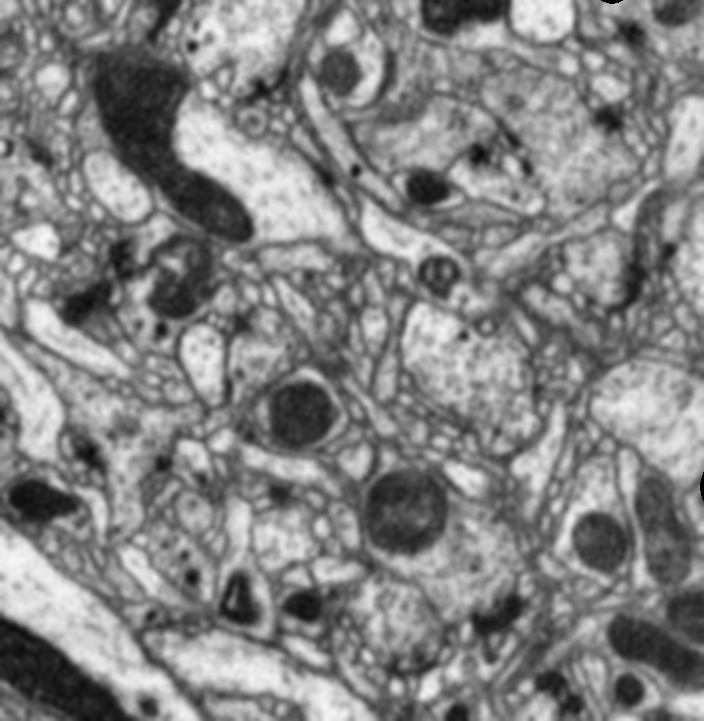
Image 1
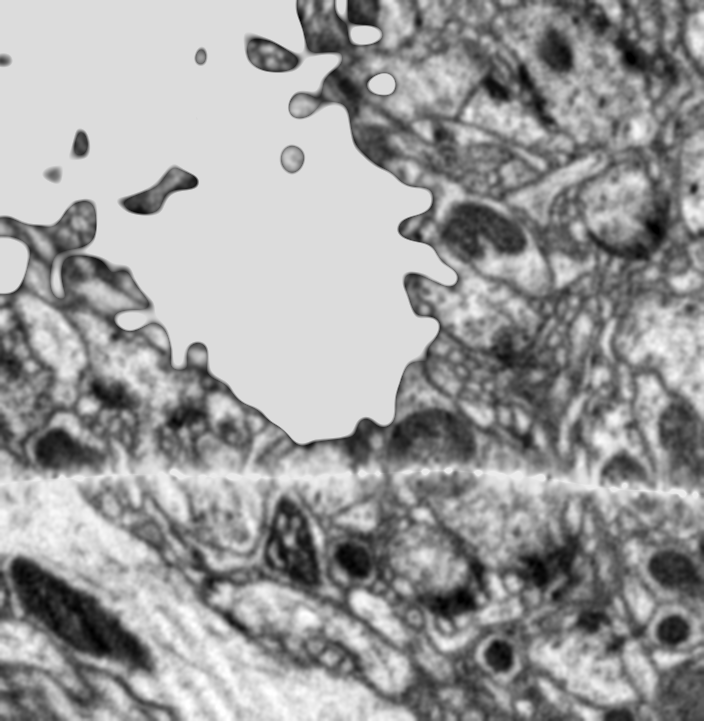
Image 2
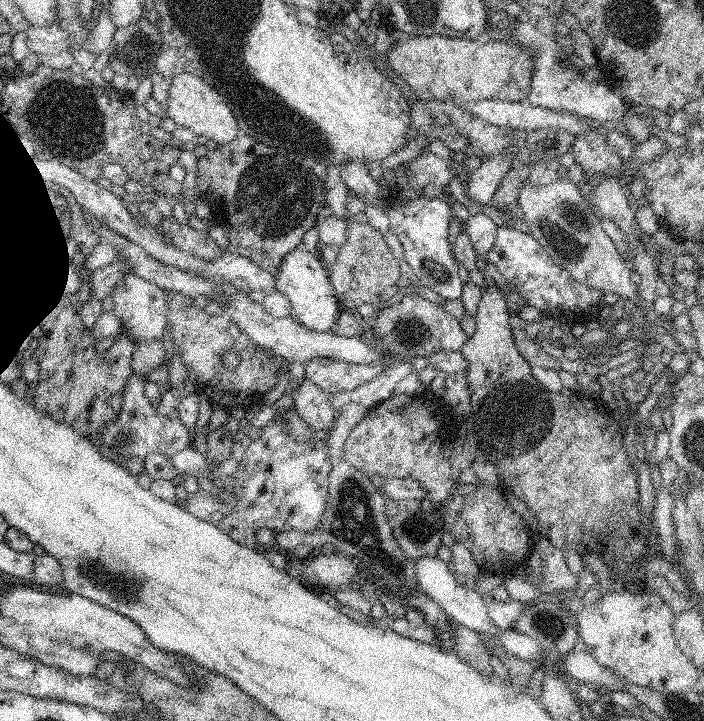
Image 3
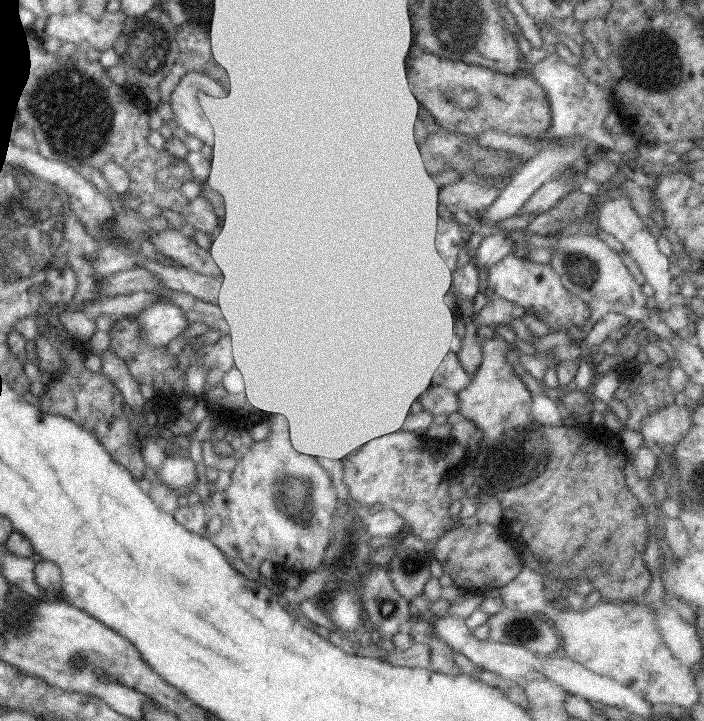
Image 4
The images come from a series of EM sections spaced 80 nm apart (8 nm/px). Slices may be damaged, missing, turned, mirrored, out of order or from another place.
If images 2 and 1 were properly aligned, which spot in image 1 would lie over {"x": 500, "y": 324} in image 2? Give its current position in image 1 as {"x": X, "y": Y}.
{"x": 480, "y": 383}

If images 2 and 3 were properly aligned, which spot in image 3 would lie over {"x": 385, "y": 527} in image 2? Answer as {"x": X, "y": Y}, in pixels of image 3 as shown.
{"x": 441, "y": 493}

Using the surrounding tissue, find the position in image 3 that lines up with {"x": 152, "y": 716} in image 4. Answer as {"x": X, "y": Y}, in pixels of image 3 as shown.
{"x": 165, "y": 689}

